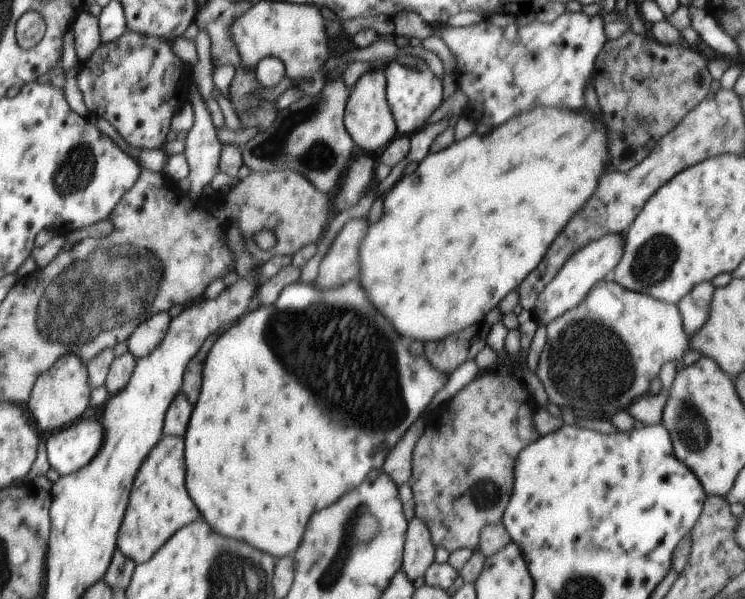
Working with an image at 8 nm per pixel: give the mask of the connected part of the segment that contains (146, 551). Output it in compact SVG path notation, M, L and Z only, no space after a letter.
M164 435L163 439L159 440L158 446L144 459L143 466L139 468L136 488L132 488L132 494L130 494L132 504L128 506L128 520L123 520L124 528L119 528L118 548L124 556L135 560L136 564L147 563L177 530L200 518L200 512L188 494L187 474L184 472L186 472L184 470L184 440Z

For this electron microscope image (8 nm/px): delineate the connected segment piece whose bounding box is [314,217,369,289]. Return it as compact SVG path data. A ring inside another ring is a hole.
M354 217L342 227L319 264L314 282L319 289L331 289L360 277L359 248L368 227L368 218L362 217Z

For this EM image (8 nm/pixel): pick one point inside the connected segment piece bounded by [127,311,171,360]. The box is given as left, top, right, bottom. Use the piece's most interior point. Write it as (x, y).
(150, 332)

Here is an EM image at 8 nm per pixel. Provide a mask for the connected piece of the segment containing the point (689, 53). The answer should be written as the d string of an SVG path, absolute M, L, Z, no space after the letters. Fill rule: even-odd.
M626 31L620 38L607 40L596 57L593 75L595 91L601 106L601 116L610 136L611 162L615 170L627 173L640 164L656 148L658 141L672 129L710 93L712 77L707 62L698 51L678 45L659 43L649 34L646 38Z

